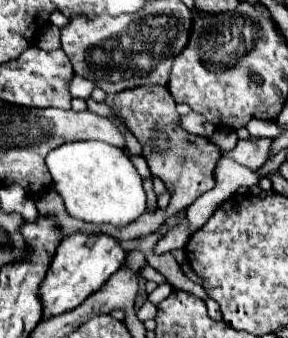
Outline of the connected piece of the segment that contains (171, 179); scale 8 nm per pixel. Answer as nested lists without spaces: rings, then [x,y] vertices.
[[[145,85],[145,87],[127,89],[127,91],[121,91],[121,93],[115,93],[115,95],[107,95],[105,103],[117,115],[121,115],[125,119],[125,123],[131,129],[131,133],[143,145],[143,157],[147,159],[151,173],[161,177],[165,181],[167,189],[173,191],[171,203],[167,205],[167,209],[158,209],[154,214],[150,215],[145,212],[127,226],[114,227],[110,224],[87,225],[83,221],[77,221],[77,219],[69,217],[65,207],[63,207],[63,201],[61,201],[59,193],[55,189],[47,189],[45,193],[41,193],[41,197],[35,197],[35,205],[39,209],[41,217],[55,217],[55,223],[61,227],[63,237],[69,237],[73,233],[99,233],[109,234],[121,241],[126,241],[146,236],[157,231],[167,217],[175,215],[181,209],[187,209],[197,197],[201,197],[205,191],[213,189],[213,183],[215,183],[213,169],[215,169],[215,163],[221,159],[223,153],[209,139],[199,137],[199,135],[191,135],[185,129],[181,129],[179,113],[175,111],[175,101],[173,101],[173,97],[169,97],[169,91],[163,85]]]

